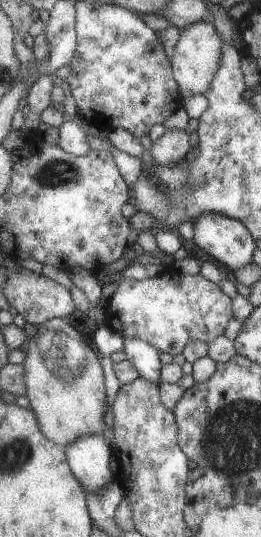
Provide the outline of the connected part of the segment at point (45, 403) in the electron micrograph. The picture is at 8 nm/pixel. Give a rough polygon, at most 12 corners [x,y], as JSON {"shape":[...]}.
{"shape":[[69,318],[37,325],[24,367],[43,434],[102,434],[92,340]]}

